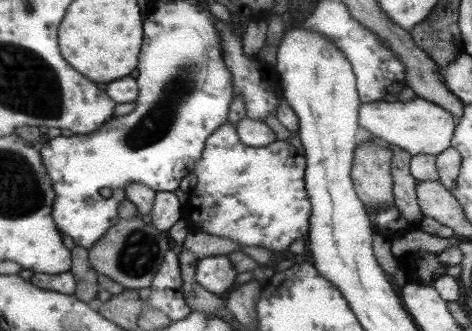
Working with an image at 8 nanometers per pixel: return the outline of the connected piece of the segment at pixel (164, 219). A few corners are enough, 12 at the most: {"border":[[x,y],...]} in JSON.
{"border":[[156,192],[151,225],[164,234],[183,216],[174,192]]}

